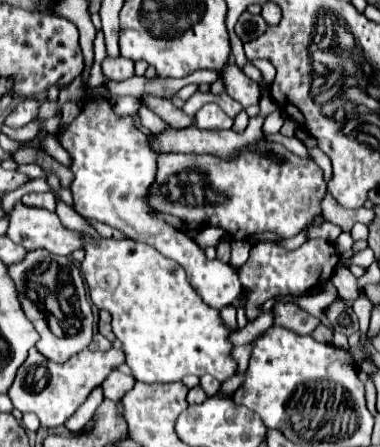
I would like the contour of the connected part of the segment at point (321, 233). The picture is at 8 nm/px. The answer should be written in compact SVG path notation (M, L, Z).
M324 222L322 225L312 226L307 231L307 239L323 238L334 242L342 230L331 222Z

